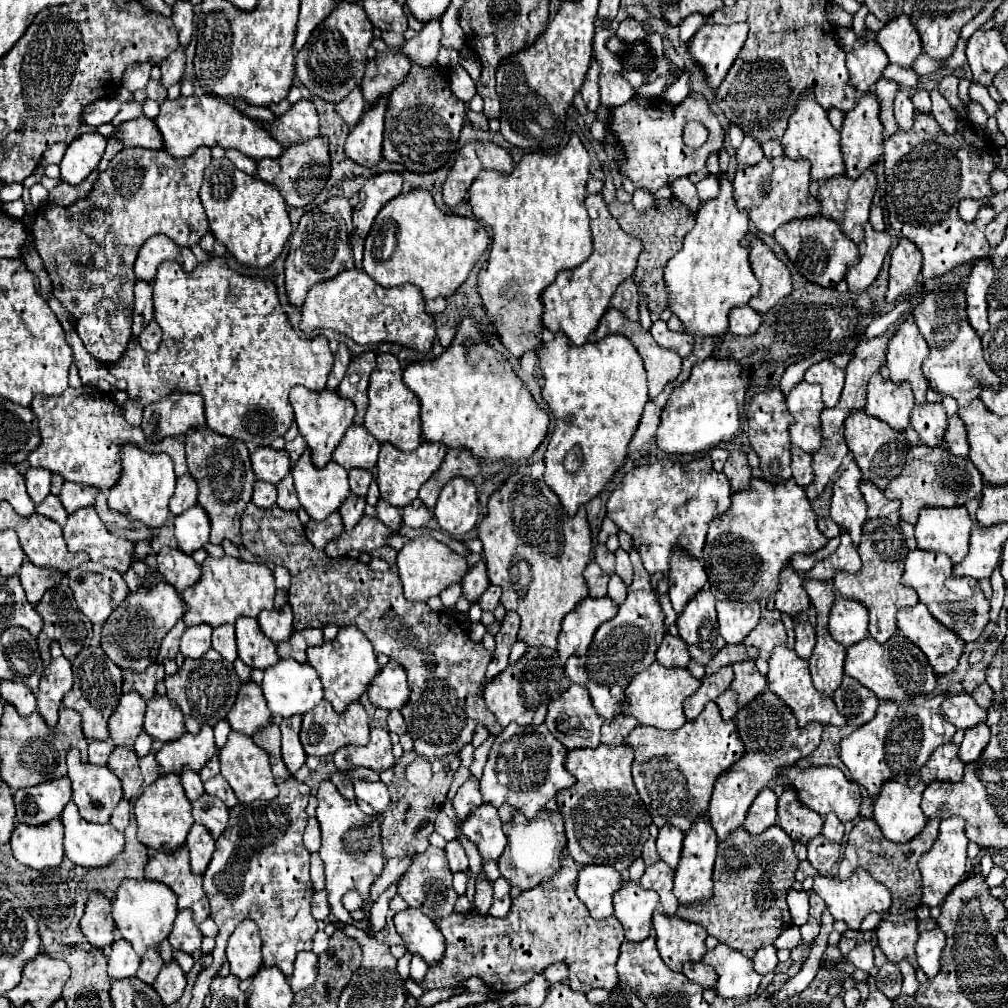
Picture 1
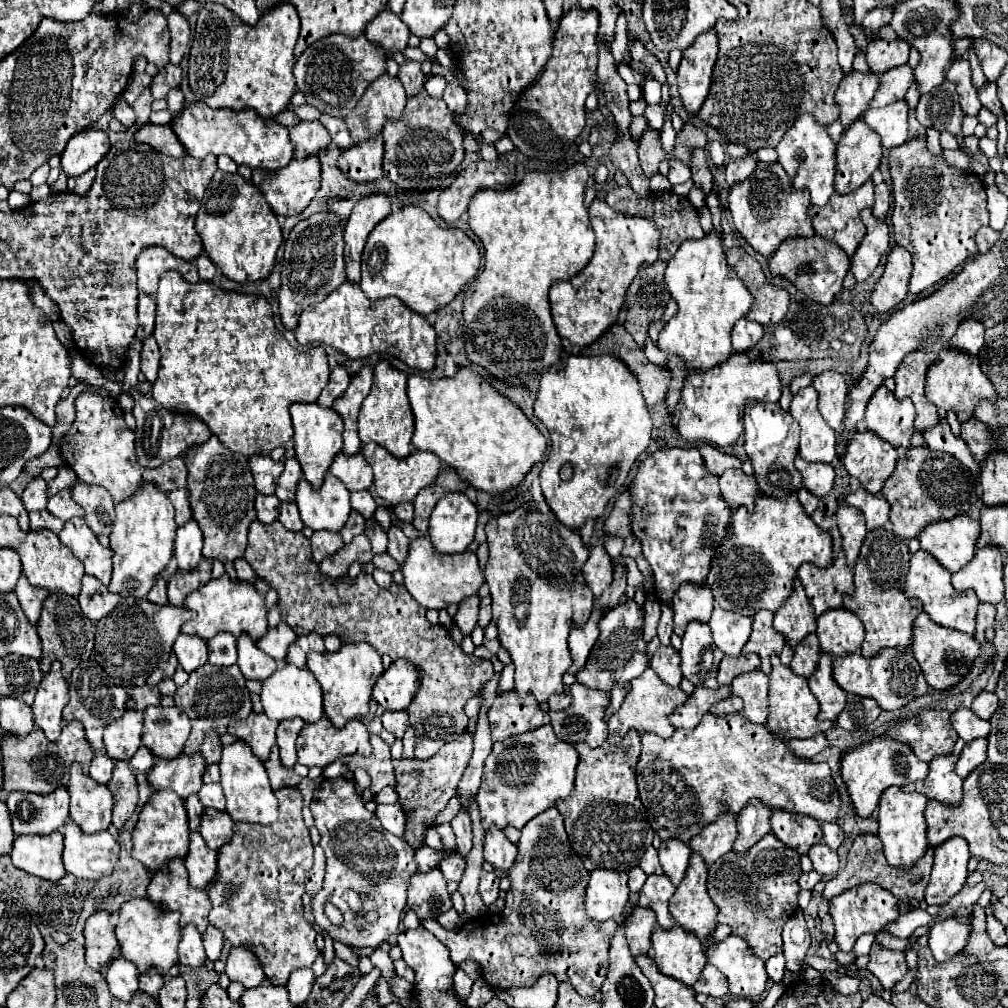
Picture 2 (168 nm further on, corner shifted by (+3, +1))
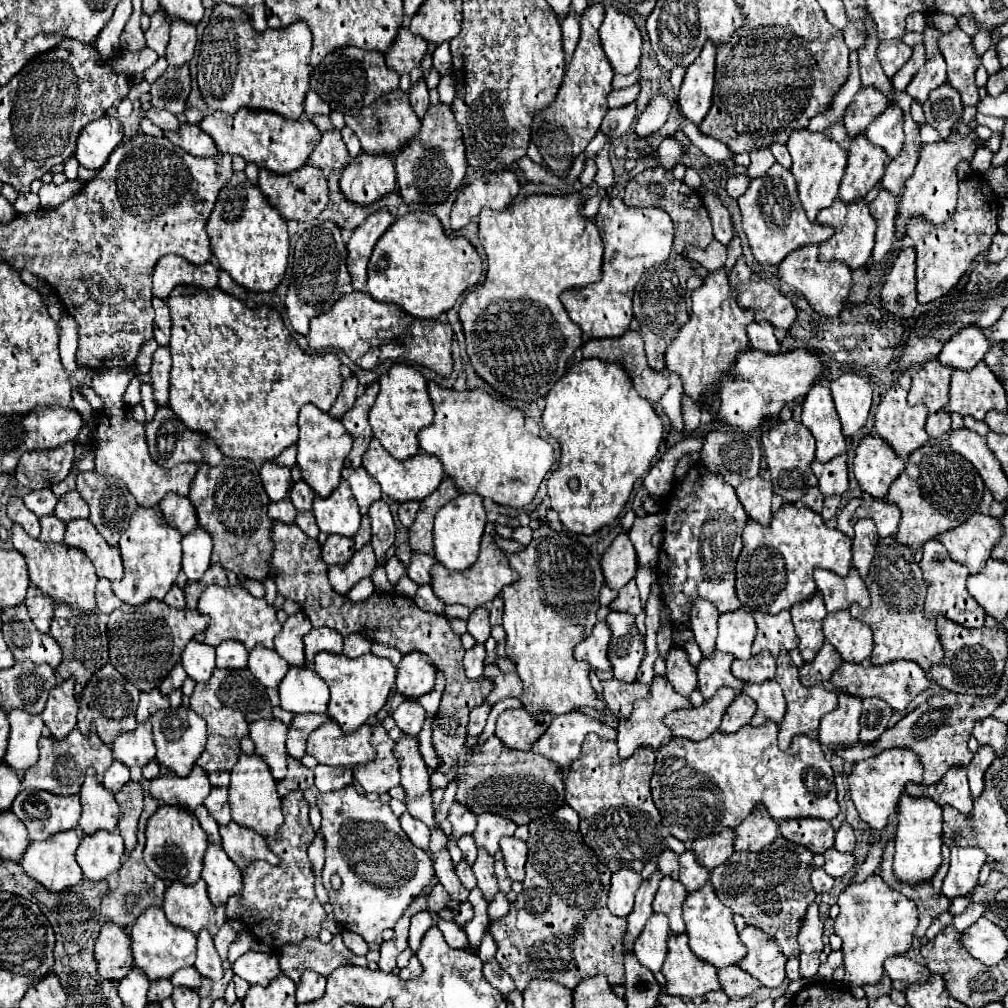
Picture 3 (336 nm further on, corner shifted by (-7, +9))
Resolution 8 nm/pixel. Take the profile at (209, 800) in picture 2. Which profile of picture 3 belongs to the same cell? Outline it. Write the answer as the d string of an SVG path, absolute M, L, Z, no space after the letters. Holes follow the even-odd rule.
M211 788L211 794L205 798L205 806L211 812L211 816L217 820L217 824L229 824L229 790L227 788Z

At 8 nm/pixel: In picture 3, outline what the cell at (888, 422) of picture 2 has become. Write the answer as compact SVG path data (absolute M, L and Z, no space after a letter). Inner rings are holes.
M893 384L877 406L875 430L903 460L907 460L913 450L929 440L929 434L925 432L925 420L925 404L909 406L907 392L899 384Z

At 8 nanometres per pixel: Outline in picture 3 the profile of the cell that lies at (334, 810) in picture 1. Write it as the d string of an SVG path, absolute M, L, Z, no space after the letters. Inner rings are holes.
M345 786L341 790L323 792L317 796L317 806L321 810L323 822L321 830L325 836L325 866L321 872L321 880L329 892L329 902L333 904L333 916L341 924L341 928L351 930L365 938L365 942L381 944L381 932L385 928L393 928L397 920L403 916L405 908L433 882L435 872L431 858L425 850L417 848L401 830L397 816L391 812L389 804L385 802L371 802L361 796L353 786ZM331 874L339 874L343 880L341 890L333 890L329 880Z

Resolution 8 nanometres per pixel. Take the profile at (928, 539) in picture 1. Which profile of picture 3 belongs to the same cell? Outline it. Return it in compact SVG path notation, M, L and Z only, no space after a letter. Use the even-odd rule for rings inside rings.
M977 512L965 524L953 528L953 532L943 532L939 542L947 548L955 562L965 564L971 574L977 574L983 570L987 558L991 556L991 548L999 538L1001 522Z

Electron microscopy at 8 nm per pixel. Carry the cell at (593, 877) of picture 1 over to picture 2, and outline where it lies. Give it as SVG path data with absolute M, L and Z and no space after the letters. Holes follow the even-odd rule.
M611 870L591 872L585 908L593 920L603 922L609 918L617 918L619 912L623 912L627 898L629 898L627 874Z

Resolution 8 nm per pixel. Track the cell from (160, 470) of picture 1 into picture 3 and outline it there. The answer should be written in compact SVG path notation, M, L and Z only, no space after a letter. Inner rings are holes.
M157 506L153 508L137 508L131 516L129 528L121 534L119 550L125 566L125 574L119 582L113 582L113 592L127 604L139 606L149 598L163 600L169 588L175 584L177 572L181 570L181 532L173 528Z

